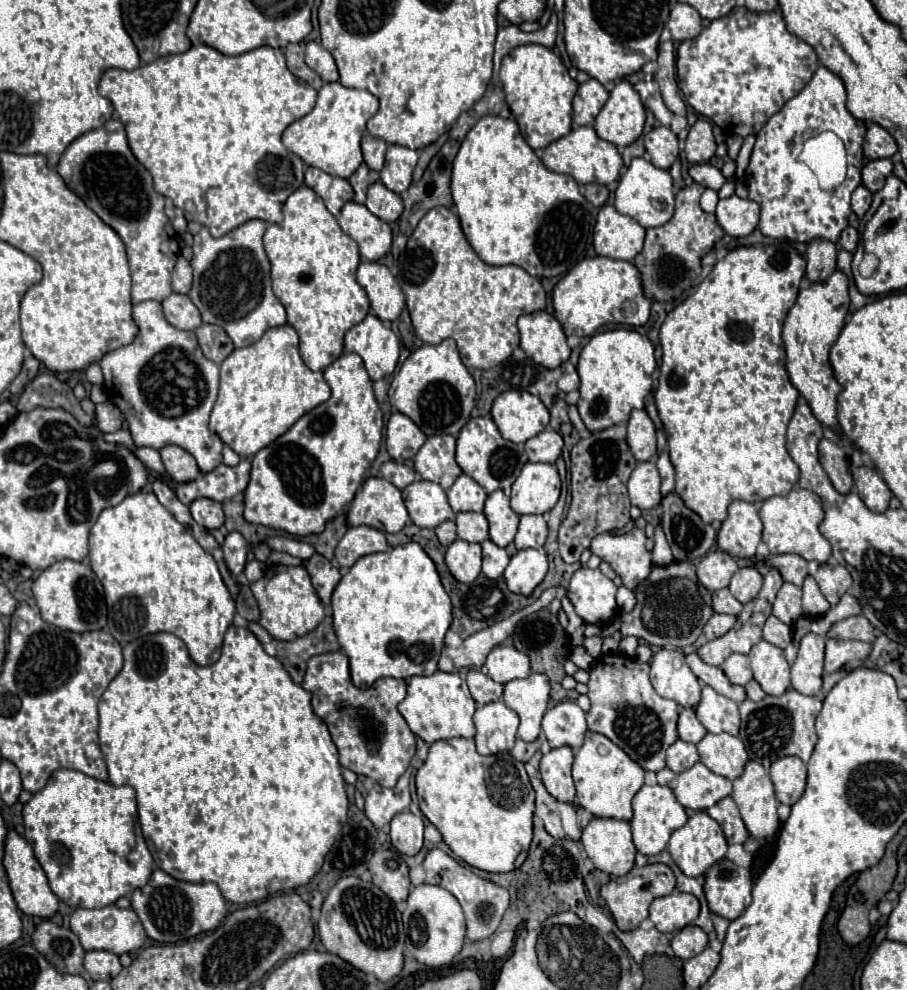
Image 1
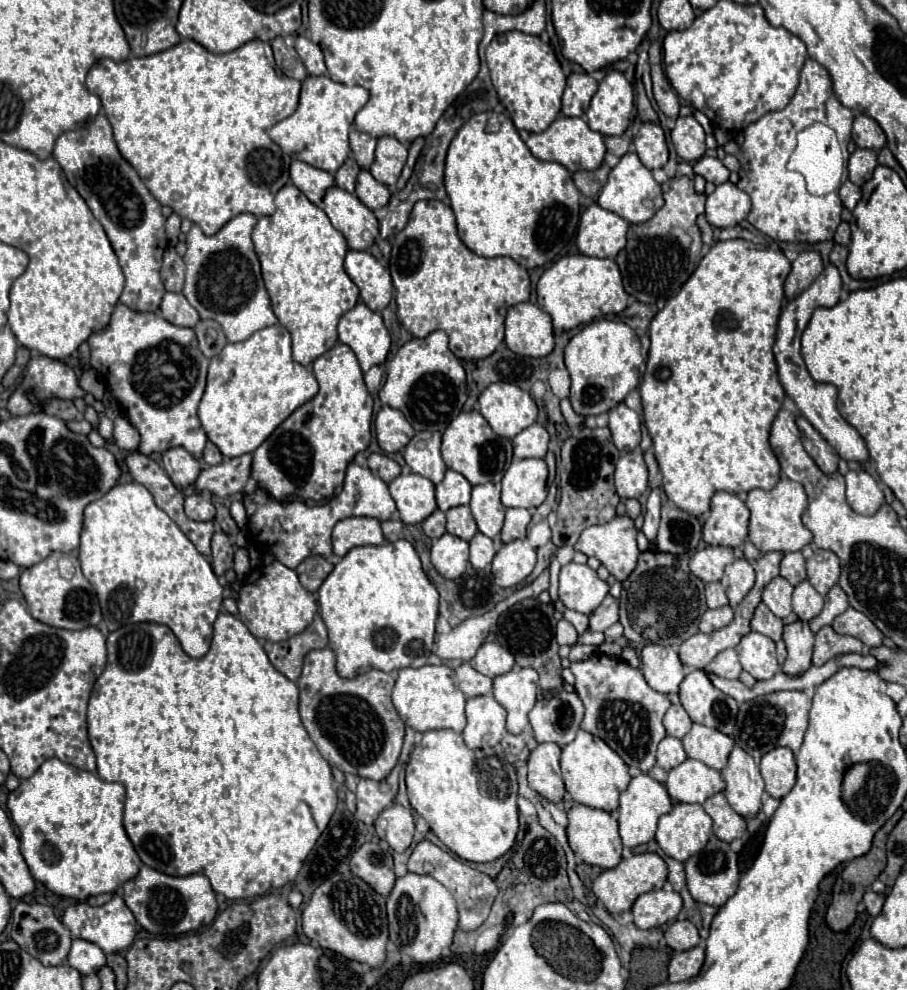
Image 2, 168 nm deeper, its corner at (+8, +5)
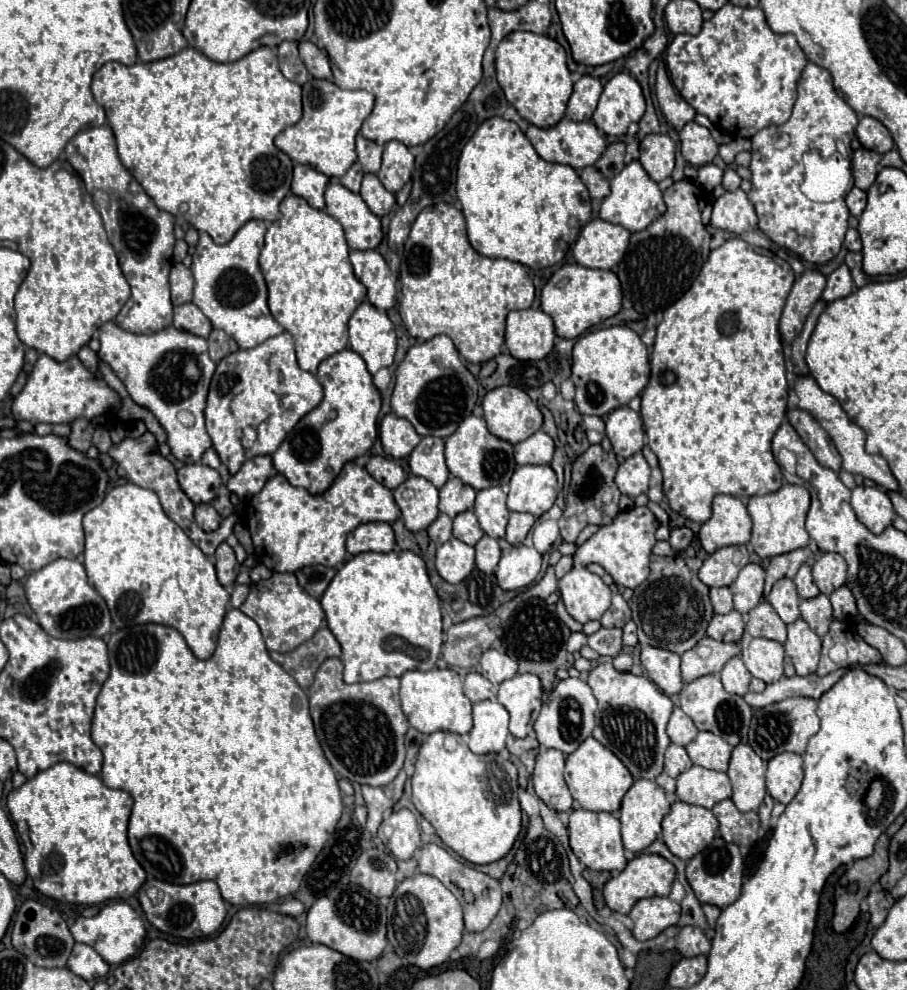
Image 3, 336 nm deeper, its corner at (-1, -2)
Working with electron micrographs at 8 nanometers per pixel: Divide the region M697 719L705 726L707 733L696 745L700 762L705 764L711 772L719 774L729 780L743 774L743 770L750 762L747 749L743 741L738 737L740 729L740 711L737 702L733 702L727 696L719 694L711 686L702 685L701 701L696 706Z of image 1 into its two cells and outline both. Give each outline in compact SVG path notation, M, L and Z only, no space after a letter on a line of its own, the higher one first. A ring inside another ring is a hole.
M702 685L701 701L696 706L696 715L707 733L739 733L740 711L737 702L719 694L711 686Z
M708 733L696 746L700 762L711 772L731 781L741 776L750 762L747 749L738 735Z

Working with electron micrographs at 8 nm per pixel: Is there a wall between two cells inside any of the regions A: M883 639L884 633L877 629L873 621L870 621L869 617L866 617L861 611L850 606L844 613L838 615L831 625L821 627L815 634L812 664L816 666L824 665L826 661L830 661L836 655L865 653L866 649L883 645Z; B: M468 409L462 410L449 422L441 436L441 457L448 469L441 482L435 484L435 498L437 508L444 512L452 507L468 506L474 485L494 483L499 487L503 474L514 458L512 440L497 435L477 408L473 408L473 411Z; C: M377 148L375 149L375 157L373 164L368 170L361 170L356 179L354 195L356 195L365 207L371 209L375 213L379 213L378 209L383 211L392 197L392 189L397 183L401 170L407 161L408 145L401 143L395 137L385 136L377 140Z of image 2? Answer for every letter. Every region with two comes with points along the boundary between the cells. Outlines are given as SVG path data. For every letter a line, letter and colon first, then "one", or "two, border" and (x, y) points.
A: two, border (830, 625), (836, 632), (855, 636), (865, 649)
B: two, border (448, 469), (456, 470), (471, 486)
C: two, border (368, 169), (377, 180), (391, 187)

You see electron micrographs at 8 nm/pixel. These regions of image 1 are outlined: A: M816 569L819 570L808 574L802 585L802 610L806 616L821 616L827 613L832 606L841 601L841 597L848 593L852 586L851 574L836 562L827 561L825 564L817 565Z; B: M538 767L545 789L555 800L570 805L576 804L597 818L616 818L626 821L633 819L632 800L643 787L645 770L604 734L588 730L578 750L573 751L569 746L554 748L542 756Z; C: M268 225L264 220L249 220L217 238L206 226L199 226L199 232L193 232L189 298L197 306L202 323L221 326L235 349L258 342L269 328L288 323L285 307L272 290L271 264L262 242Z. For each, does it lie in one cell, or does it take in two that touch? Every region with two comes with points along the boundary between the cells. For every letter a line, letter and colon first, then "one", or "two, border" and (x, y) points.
A: two, border (813, 573), (813, 577), (822, 595), (831, 607)
B: two, border (574, 751), (571, 777), (575, 789), (575, 803)
C: one

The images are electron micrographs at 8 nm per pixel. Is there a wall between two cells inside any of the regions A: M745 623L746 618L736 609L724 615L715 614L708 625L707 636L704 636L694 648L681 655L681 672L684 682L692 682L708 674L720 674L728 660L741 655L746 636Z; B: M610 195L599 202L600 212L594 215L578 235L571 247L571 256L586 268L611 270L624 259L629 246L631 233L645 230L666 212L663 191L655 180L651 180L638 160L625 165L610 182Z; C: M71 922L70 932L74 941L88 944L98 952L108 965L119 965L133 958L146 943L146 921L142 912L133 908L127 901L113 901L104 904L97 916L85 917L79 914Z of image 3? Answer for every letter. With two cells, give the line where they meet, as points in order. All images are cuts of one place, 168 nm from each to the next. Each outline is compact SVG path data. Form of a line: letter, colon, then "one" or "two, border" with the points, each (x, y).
A: two, border (707, 636), (721, 641), (743, 640)
B: two, border (597, 216), (622, 225), (630, 233)
C: one

